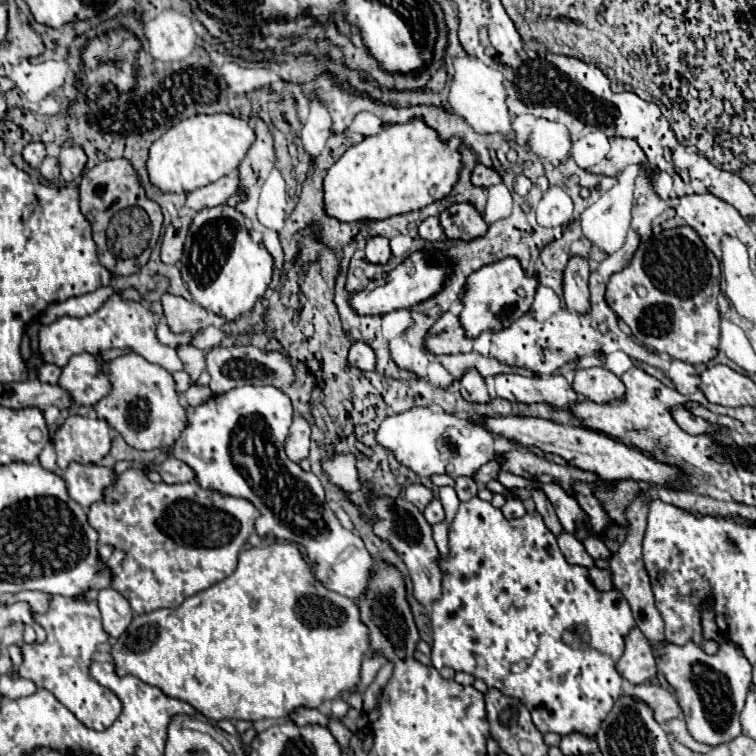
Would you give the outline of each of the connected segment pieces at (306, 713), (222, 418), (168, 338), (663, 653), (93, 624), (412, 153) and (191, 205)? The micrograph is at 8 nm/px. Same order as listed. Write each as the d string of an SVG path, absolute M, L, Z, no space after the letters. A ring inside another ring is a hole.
M300 707L300 709L296 709L294 713L288 715L288 719L294 721L298 727L314 724L327 726L328 724L328 717L326 717L326 715L322 715L318 709L310 709L310 707Z
M244 385L232 389L222 395L214 395L210 401L198 407L186 409L188 425L184 427L180 439L172 447L172 455L184 461L194 471L194 481L202 489L218 491L230 497L248 499L258 511L256 533L266 541L290 541L294 545L302 545L306 549L308 561L314 565L314 577L330 591L336 591L350 599L360 599L364 587L368 583L368 575L372 571L372 557L364 545L364 541L346 531L336 519L334 511L326 503L324 489L320 479L312 471L302 471L298 463L290 461L284 453L284 443L288 435L288 427L292 423L292 405L286 393L272 385Z
M160 323L160 325L158 325L158 339L160 339L160 343L164 343L164 345L176 347L176 343L190 343L192 333L176 335L176 333L172 333L172 331L168 329L168 325L166 325L166 323Z
M724 641L716 655L706 655L694 643L686 643L684 647L666 643L664 647L658 647L658 653L658 669L662 669L666 681L674 689L690 735L698 743L706 743L710 747L734 741L742 733L740 711L752 683L752 665L744 659L742 651L734 643Z
M54 595L52 601L58 605L54 605L44 615L34 615L36 621L44 625L48 637L40 645L22 645L24 663L20 665L20 675L34 681L36 687L48 689L86 727L102 731L116 721L116 715L120 715L120 699L116 699L116 695L112 695L112 691L108 691L106 687L92 683L92 677L88 675L88 663L92 661L96 645L108 641L108 635L104 635L100 623L100 611L96 607L96 601L86 601L82 597Z
M412 119L404 125L384 127L380 133L366 137L364 141L350 147L326 173L324 177L324 213L342 223L358 221L380 221L392 215L420 211L422 207L444 199L452 191L452 183L460 171L458 151L450 151L444 141L438 139L436 131L430 129L422 119Z
M230 175L230 177L222 177L216 183L210 183L208 187L196 189L192 193L186 195L186 207L192 211L202 211L206 207L216 207L222 205L228 197L232 197L240 187L238 175Z

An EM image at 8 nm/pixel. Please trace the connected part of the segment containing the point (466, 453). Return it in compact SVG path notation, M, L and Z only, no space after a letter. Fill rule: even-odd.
M414 407L404 413L386 417L376 431L376 443L392 451L400 465L412 469L420 477L430 477L434 473L446 473L454 479L460 475L472 477L496 455L494 435L488 433L482 425L472 423L468 417L424 407Z

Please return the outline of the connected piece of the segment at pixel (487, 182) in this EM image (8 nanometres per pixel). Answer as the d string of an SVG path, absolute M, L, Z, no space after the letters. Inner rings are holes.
M476 163L476 167L474 167L474 171L470 173L470 183L474 185L474 187L490 187L490 185L496 185L496 183L500 183L500 175L494 171L494 169L488 169L488 167L484 167L482 163Z

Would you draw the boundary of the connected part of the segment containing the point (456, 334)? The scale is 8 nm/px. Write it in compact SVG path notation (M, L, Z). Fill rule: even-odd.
M442 313L438 321L428 329L424 337L424 349L434 355L464 353L472 351L472 339L464 339L464 331L460 331L456 315Z

